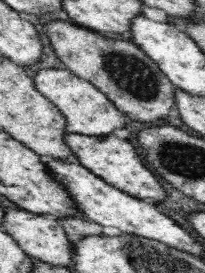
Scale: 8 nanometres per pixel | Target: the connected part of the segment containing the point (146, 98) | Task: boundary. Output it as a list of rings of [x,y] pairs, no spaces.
[[[64,20],[46,22],[44,35],[58,59],[80,79],[95,85],[122,113],[141,122],[168,117],[175,106],[175,85],[136,44],[108,38],[100,32]]]

